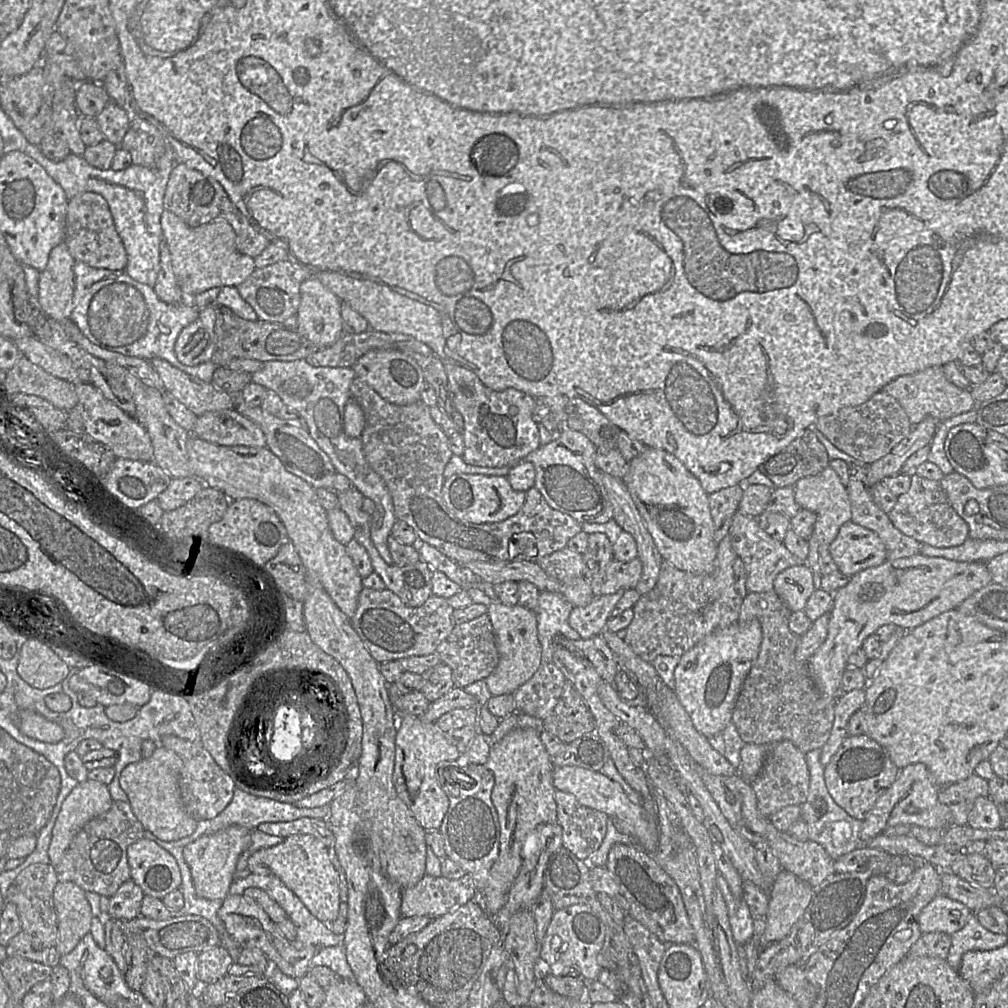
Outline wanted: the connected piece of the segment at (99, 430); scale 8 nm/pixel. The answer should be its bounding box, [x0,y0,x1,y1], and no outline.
[73,383,153,462]

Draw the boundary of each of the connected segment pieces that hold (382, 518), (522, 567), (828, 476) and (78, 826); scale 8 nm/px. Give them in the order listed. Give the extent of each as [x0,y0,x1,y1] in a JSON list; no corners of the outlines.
[[251,359,397,565],[466,561,561,592],[794,466,851,576],[48,780,112,867]]

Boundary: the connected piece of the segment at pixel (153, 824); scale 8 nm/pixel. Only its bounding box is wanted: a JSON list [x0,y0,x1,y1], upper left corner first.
[119,745,197,841]

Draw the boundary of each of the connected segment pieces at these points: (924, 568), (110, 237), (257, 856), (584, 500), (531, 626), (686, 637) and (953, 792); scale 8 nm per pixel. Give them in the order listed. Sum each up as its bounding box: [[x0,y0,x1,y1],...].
[[807,553,992,698],[63,192,127,270],[247,834,339,924],[523,427,613,524],[485,602,542,696],[623,535,743,663],[938,774,989,825]]

